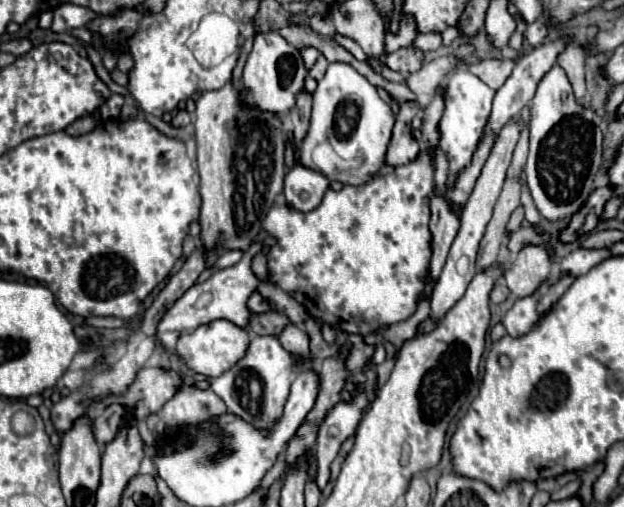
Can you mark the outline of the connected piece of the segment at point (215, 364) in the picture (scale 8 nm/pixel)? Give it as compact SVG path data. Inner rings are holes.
M217 319L197 327L195 331L181 333L177 339L175 355L185 361L185 367L189 371L203 377L219 377L223 371L227 371L227 367L233 367L239 361L239 355L243 355L243 351L247 349L247 339L249 335L245 329L235 327L231 321Z

